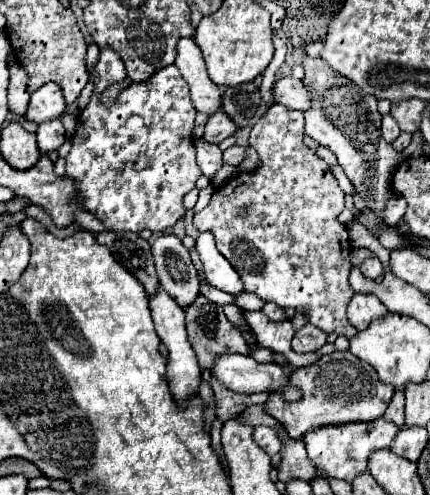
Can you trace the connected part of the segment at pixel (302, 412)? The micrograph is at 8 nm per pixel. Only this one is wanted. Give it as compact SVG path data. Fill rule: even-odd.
M349 350L327 354L309 368L297 368L291 374L291 380L313 380L313 394L307 394L299 402L285 402L281 394L273 394L265 402L265 412L279 420L291 438L303 438L305 432L315 426L369 422L381 418L395 394L395 386L383 384L373 366L361 362ZM301 372L305 372L305 376Z

